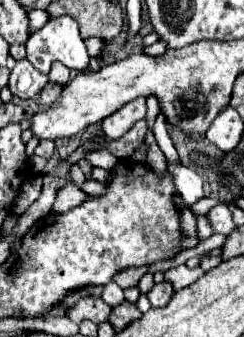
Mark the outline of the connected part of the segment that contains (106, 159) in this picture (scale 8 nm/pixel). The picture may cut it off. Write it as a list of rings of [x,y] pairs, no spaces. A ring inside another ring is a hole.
[[[100,149],[100,151],[94,151],[94,153],[86,153],[86,159],[90,161],[92,167],[102,167],[106,171],[110,171],[118,163],[118,159],[108,149]]]

